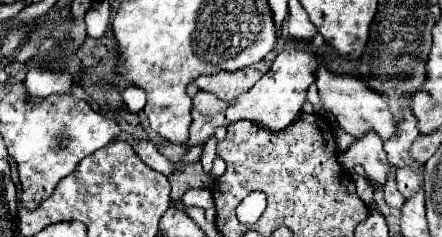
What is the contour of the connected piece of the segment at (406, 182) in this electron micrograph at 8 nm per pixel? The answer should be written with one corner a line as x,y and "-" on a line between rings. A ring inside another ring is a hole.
421,164
421,170
413,170
411,166
399,168
397,170
397,188
405,198
413,198
417,190
423,188
423,176
425,174
425,164

